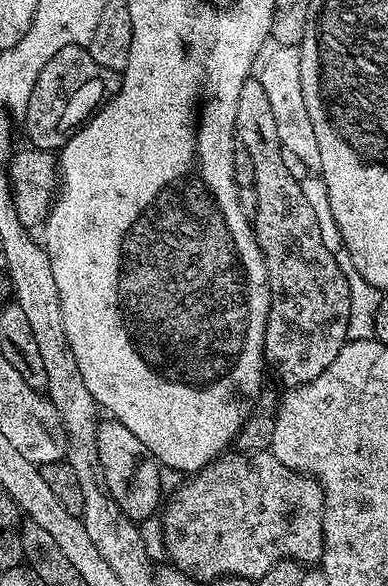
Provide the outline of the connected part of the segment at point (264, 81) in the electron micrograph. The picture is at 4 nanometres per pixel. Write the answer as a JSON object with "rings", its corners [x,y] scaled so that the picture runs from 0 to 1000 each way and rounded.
{"rings":[[[711,78],[704,87],[691,101],[683,97],[668,108],[665,131],[675,152],[686,155],[686,164],[696,169],[696,186],[706,189],[706,206],[716,217],[716,239],[729,261],[742,266],[755,263],[794,288],[786,292],[822,292],[830,266],[820,259],[820,239],[809,234],[799,198],[789,193],[789,171],[778,166],[773,82],[771,78]]]}

